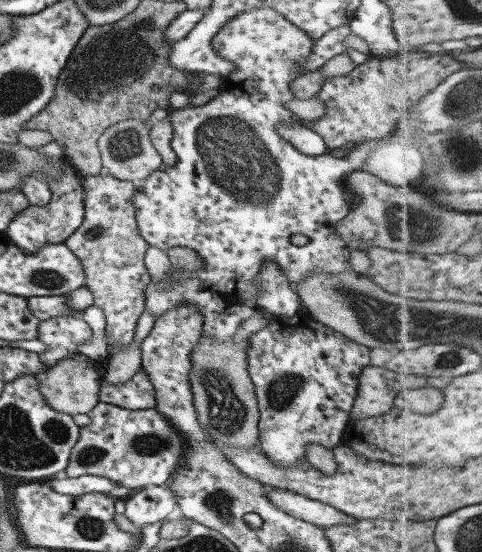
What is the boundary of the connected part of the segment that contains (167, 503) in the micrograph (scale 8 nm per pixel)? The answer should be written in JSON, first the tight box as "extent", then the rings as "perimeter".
{"extent":[125,484,178,529],"perimeter":[[[165,484],[149,485],[134,491],[125,498],[125,514],[129,521],[143,529],[149,523],[165,520],[178,505],[174,491]]]}

